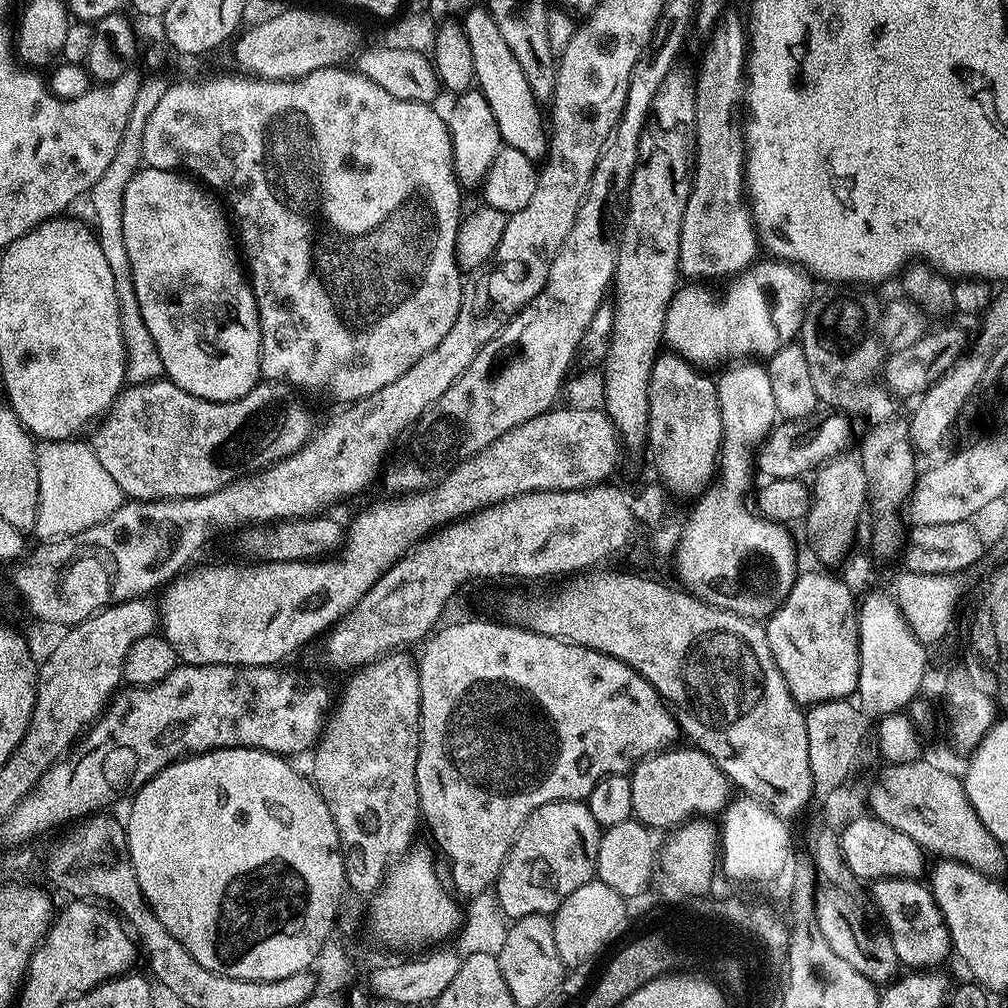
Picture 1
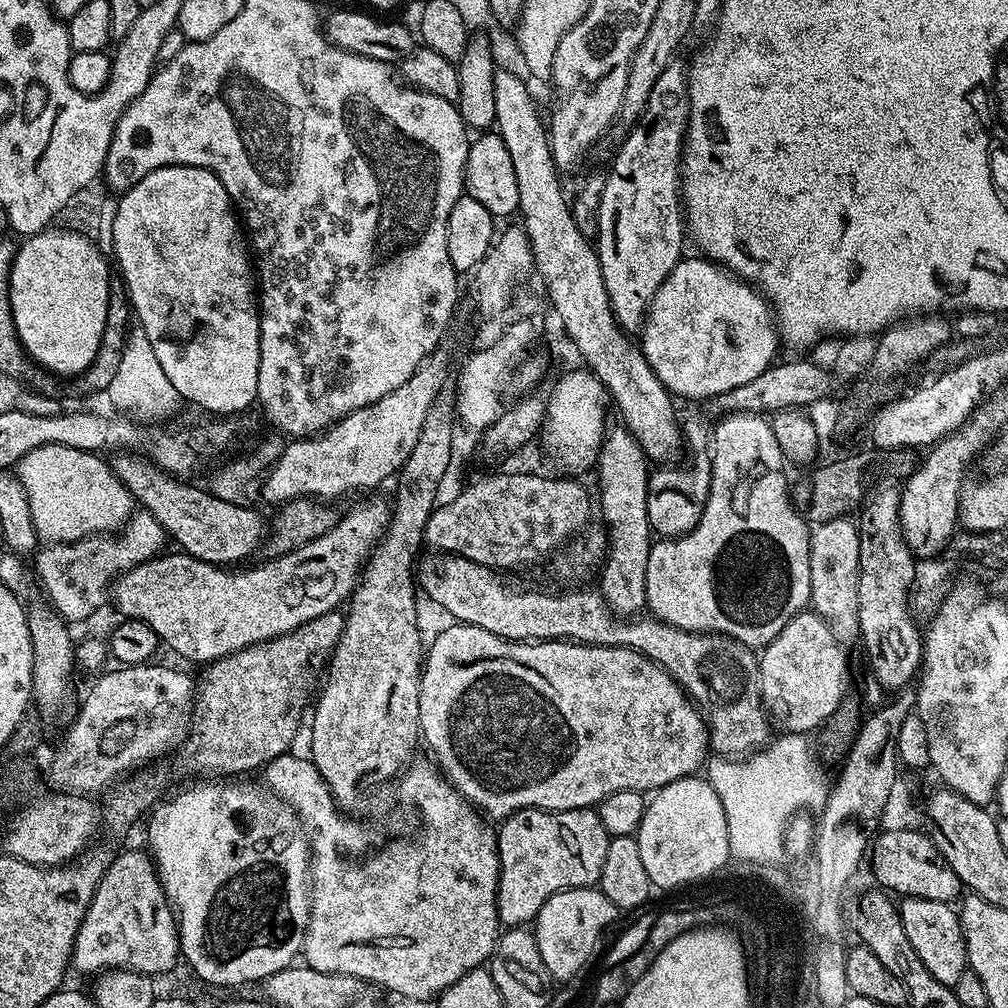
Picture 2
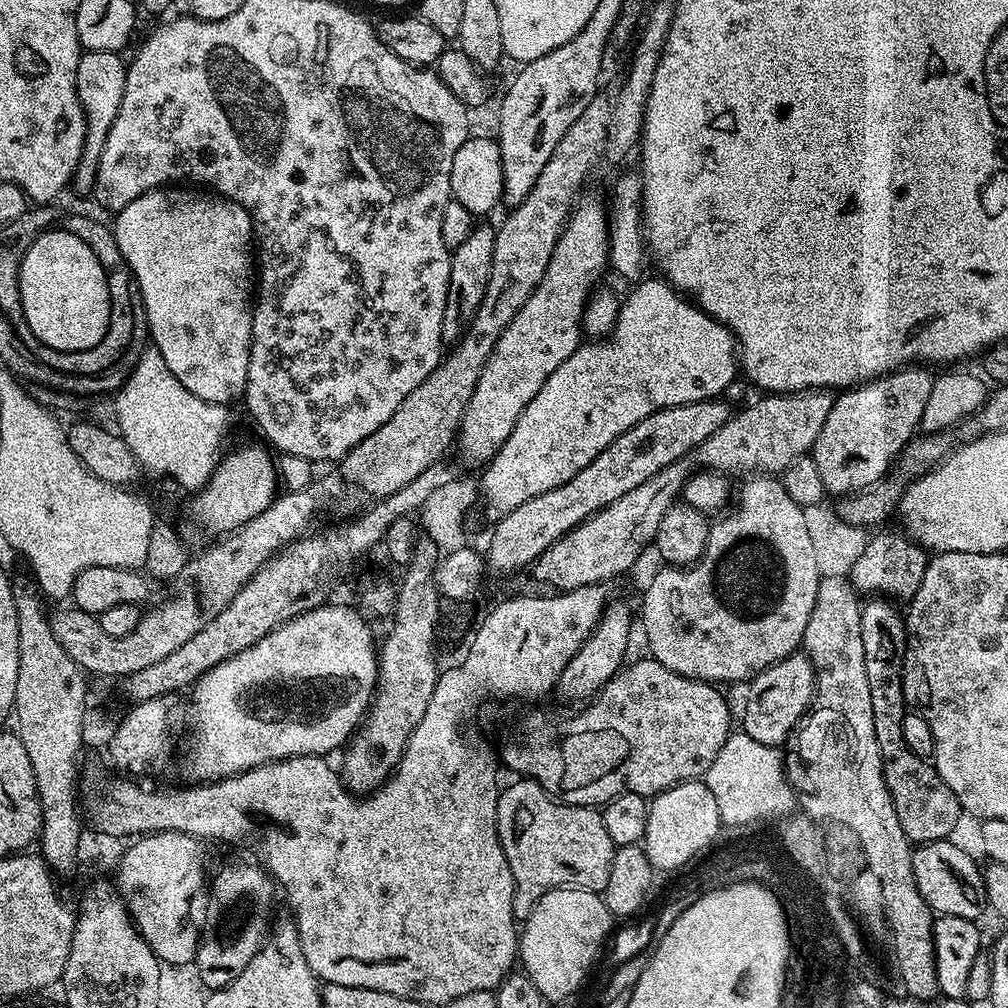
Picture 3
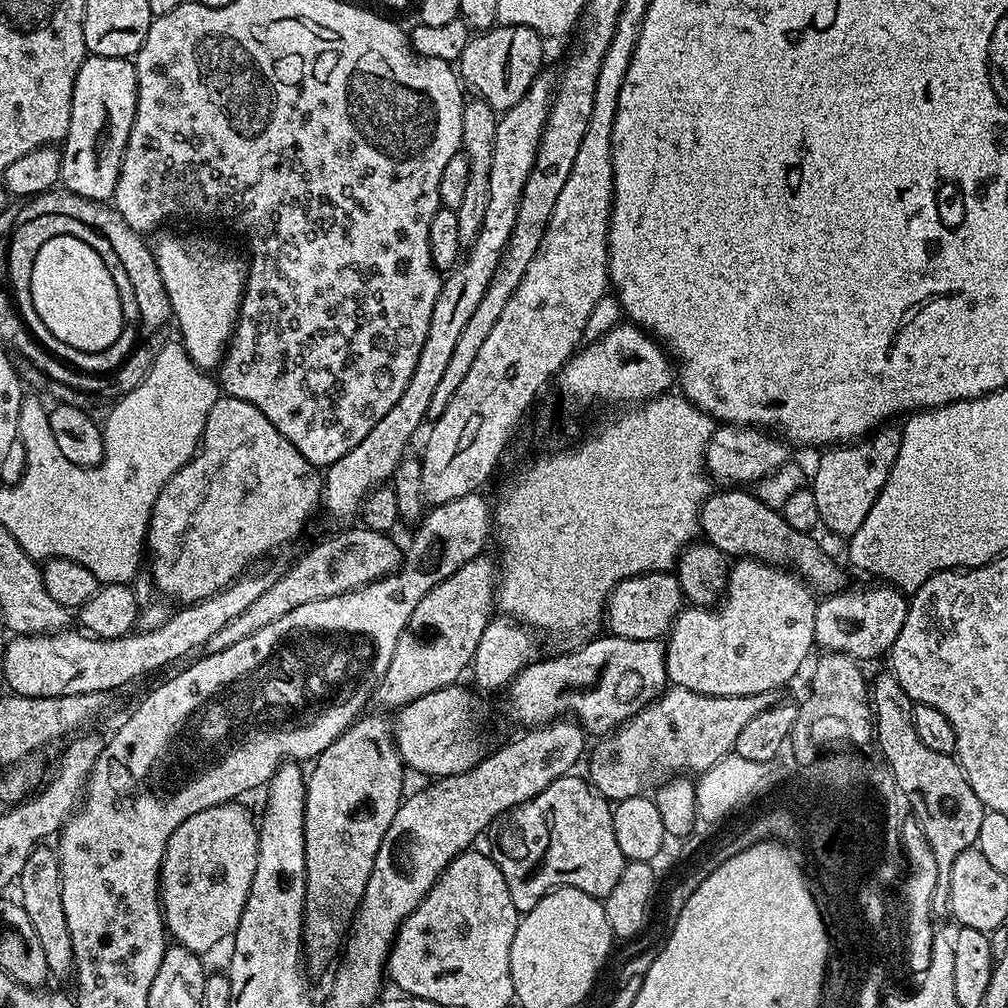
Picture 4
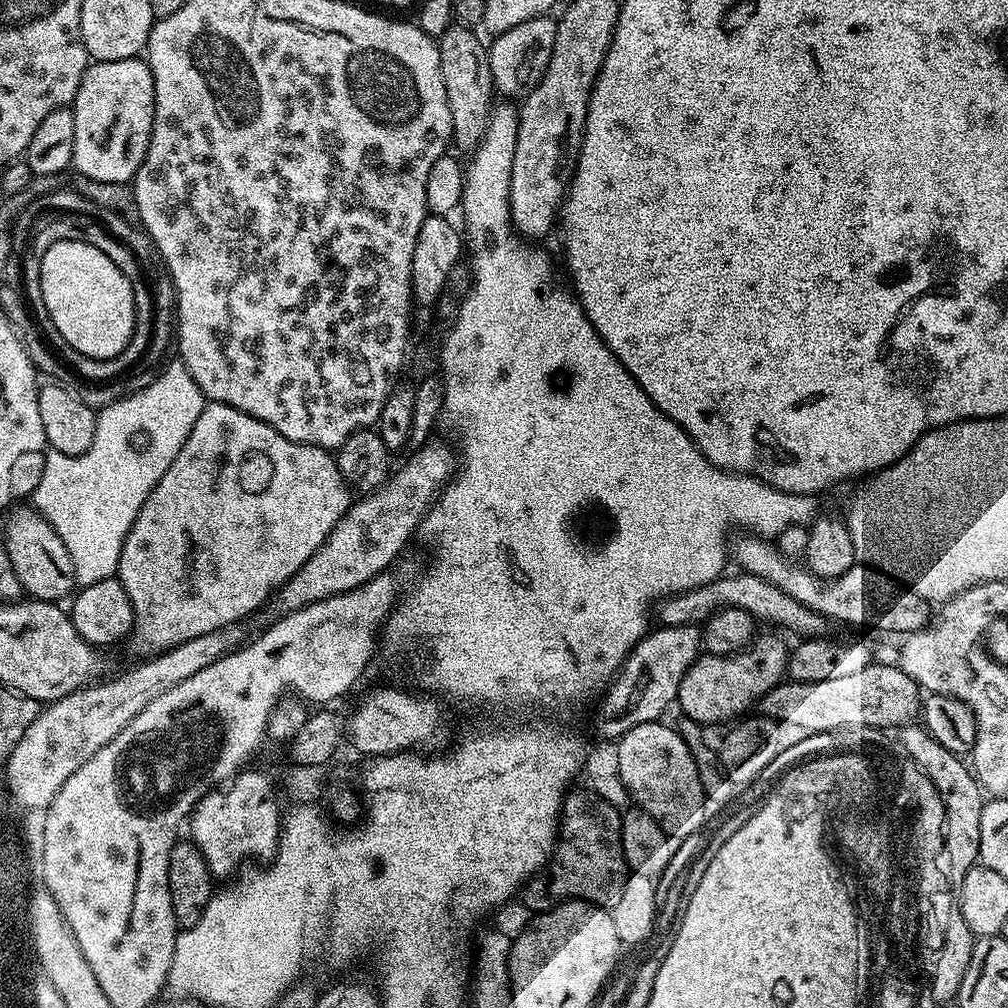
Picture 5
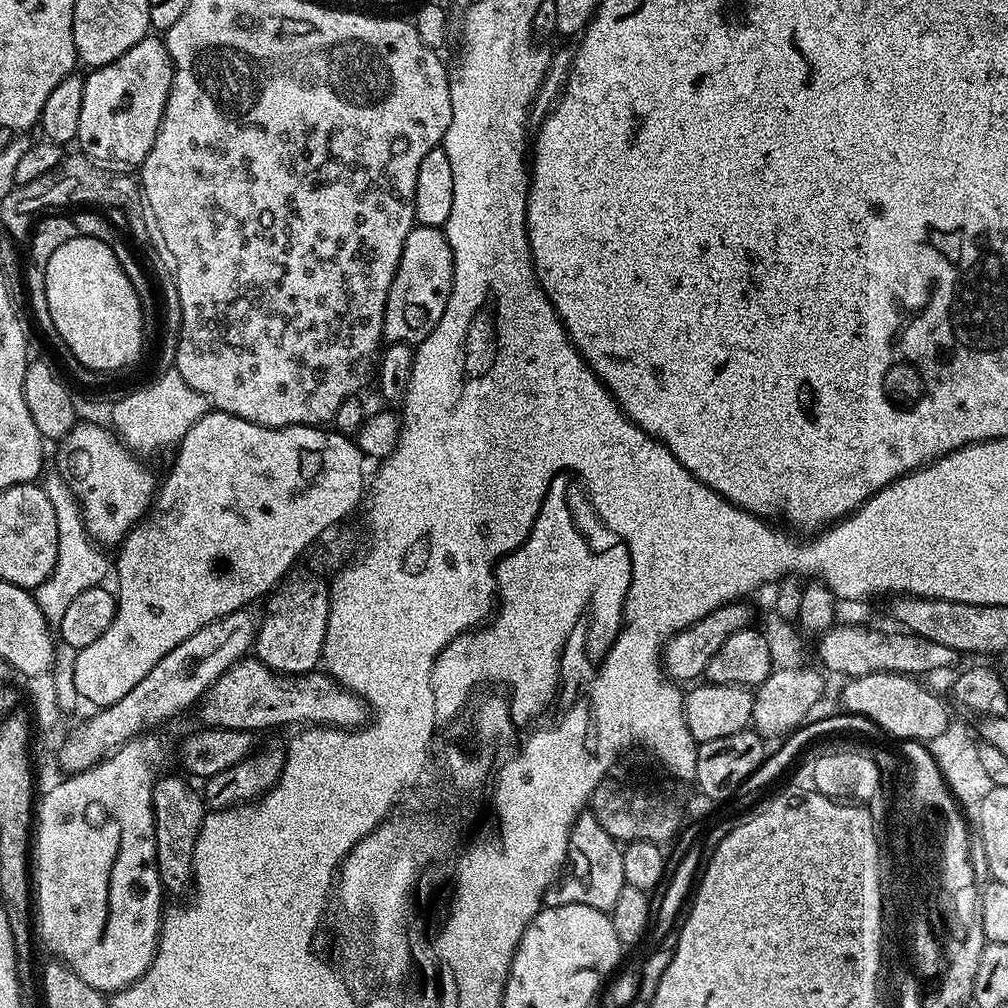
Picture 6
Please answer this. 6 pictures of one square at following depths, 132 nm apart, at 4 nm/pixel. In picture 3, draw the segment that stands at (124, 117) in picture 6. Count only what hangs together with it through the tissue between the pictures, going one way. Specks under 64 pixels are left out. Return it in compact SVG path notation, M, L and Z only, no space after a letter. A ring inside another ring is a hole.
M85 51L76 67L76 93L84 111L84 125L86 126L84 149L74 177L74 188L80 191L77 193L88 194L96 187L96 171L102 154L102 146L106 142L106 134L110 134L110 126L118 114L118 106L122 106L122 94L126 90L128 69L124 58L118 52Z

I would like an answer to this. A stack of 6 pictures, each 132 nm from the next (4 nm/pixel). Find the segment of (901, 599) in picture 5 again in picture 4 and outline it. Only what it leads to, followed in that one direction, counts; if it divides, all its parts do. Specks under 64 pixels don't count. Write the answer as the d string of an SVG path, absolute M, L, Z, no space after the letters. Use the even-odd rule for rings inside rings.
M728 486L725 489L725 492L713 491L700 511L700 532L707 543L718 546L718 550L722 550L729 558L751 558L777 566L791 566L809 588L817 593L824 592L820 594L836 594L845 587L843 570L820 549L815 535L794 530L794 526L786 522L783 511L766 506L766 502L756 497L755 491L743 490L738 486Z

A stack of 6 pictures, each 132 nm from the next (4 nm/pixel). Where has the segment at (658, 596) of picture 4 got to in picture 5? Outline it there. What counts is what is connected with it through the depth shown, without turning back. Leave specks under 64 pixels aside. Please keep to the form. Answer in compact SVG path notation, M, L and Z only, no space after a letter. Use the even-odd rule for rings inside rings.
M741 571L739 575L725 574L704 588L695 588L689 592L680 592L677 596L664 597L658 604L658 608L660 608L659 623L664 626L669 624L674 626L686 626L687 624L700 626L718 610L737 608L738 610L746 610L746 614L753 616L757 622L764 623L765 620L768 624L777 624L778 627L793 632L796 638L820 638L827 633L824 631L830 627L828 617L820 616L814 610L802 606L802 602L790 598L790 594L778 590L778 586L774 586L754 574Z

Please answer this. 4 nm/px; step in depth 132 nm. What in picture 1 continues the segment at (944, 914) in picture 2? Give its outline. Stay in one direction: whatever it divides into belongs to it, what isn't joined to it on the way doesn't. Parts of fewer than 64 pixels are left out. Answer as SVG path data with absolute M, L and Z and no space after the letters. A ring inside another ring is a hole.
M886 878L871 881L872 900L885 920L886 931L894 942L894 954L898 954L901 965L908 970L930 970L940 966L953 951L950 930L942 918L942 912L932 897L932 889L919 879Z

